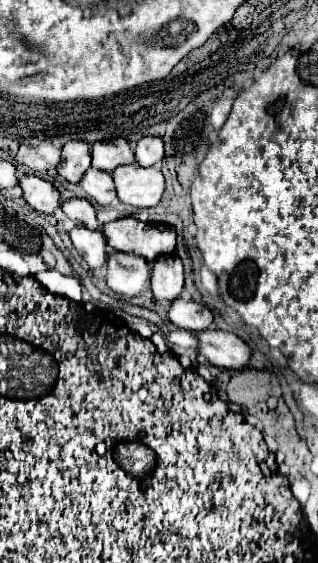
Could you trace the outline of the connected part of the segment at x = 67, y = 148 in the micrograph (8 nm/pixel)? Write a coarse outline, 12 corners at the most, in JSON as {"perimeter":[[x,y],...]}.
{"perimeter":[[87,142],[63,146],[57,170],[65,180],[79,184],[89,166]]}

